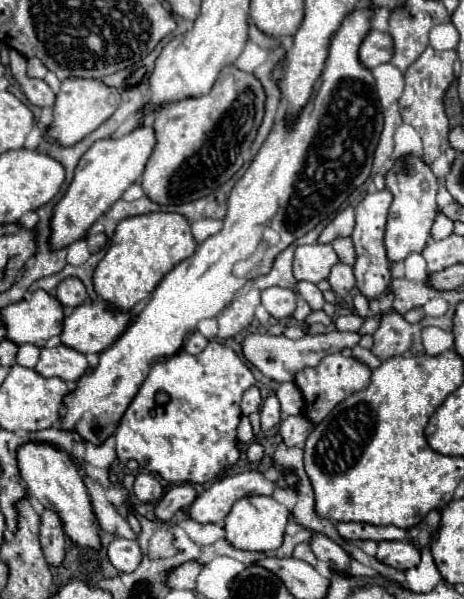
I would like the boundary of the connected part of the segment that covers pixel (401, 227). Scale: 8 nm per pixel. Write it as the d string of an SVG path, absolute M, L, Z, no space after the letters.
M406 156L396 162L396 166L386 174L386 188L394 194L386 234L384 234L384 246L390 262L404 260L412 252L422 252L426 246L426 240L430 236L430 228L436 218L436 190L438 182L432 174L432 168L420 158L420 156Z

